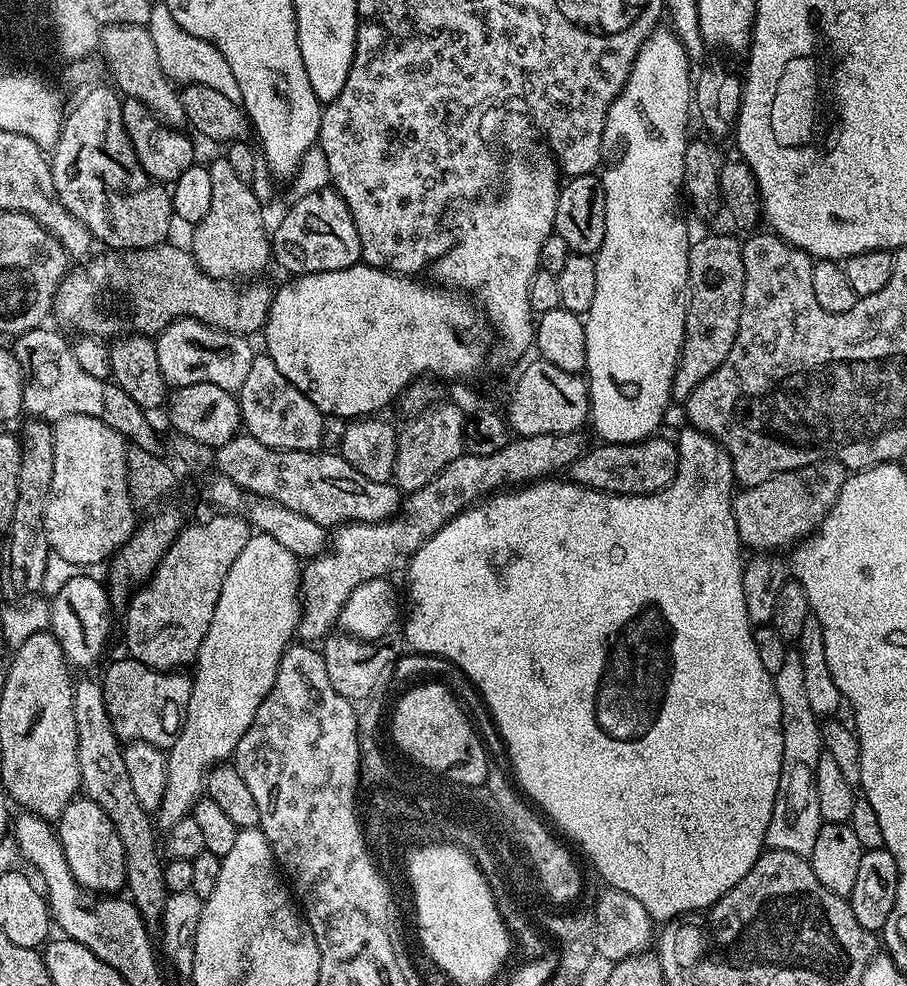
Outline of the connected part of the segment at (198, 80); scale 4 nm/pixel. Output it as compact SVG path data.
M153 3L146 27L154 42L154 51L158 54L158 66L167 74L169 80L180 86L186 84L211 86L213 90L226 94L230 102L240 104L242 90L238 90L238 82L234 79L234 70L230 70L230 62L226 62L226 58L222 58L220 51L210 42L194 38L194 34L186 34L186 30L182 30L182 26L174 22L174 14L170 14L165 4Z

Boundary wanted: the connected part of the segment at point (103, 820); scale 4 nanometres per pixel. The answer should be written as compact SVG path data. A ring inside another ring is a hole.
M87 798L71 800L60 815L58 837L70 872L82 887L97 894L116 894L125 887L122 838L118 838L114 822L106 818L106 810L98 802Z

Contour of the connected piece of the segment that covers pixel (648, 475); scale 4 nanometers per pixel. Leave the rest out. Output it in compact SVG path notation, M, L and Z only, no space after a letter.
M653 434L646 440L636 444L605 444L600 448L589 447L584 455L579 456L570 466L570 479L573 484L581 484L584 488L593 488L596 492L611 492L617 496L649 496L667 488L676 477L678 470L679 447L668 440L663 440L660 434Z

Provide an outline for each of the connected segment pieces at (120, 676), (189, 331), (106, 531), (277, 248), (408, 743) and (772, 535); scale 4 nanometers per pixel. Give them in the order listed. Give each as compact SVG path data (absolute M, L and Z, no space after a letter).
M131 658L123 659L110 665L102 679L106 710L116 735L124 742L141 740L156 748L171 748L183 727L184 712L192 693L191 677L178 670L156 672Z
M189 316L170 322L170 326L166 326L155 337L154 343L158 354L158 370L162 370L165 385L172 390L182 386L209 384L222 386L222 390L233 394L239 393L242 382L246 382L254 355L254 349L248 345L249 341L245 337L211 328Z
M74 414L70 418L55 421L54 434L54 482L50 486L50 498L46 502L46 534L48 547L68 564L100 564L115 556L125 544L138 523L137 505L132 503L126 478L126 454L129 445L106 422L90 418L86 414Z
M329 186L288 204L288 213L270 232L270 256L296 276L309 276L315 272L346 270L361 263L358 226L350 214L350 206Z
M420 682L405 692L408 693L395 701L400 707L400 712L396 710L396 740L400 740L400 744L404 744L408 752L412 752L412 756L416 756L412 764L424 767L433 777L440 772L448 772L448 776L456 776L456 785L459 786L480 785L480 776L487 776L489 753L469 713L462 707L452 689L440 682Z
M819 460L816 464L798 470L779 472L774 478L753 488L740 488L732 497L732 513L738 526L741 545L753 548L756 554L776 554L779 548L791 549L797 542L809 537L819 528L828 511L834 506L846 479L844 465L836 460Z

